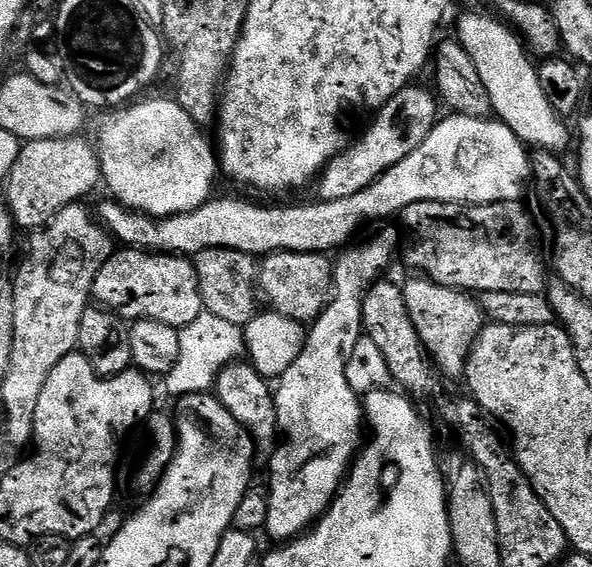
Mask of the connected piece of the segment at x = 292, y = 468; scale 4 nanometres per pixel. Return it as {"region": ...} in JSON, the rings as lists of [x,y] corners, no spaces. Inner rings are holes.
{"region":[[[387,228],[380,236],[364,244],[344,247],[338,253],[339,260],[337,256],[333,264],[333,298],[327,301],[327,309],[310,325],[301,354],[293,366],[278,377],[274,393],[283,437],[269,456],[271,482],[265,527],[266,534],[275,542],[286,542],[303,535],[326,512],[339,495],[364,443],[365,408],[360,393],[352,390],[347,381],[347,361],[365,336],[363,298],[368,288],[390,266],[391,255],[395,252],[394,240],[394,230]]]}

